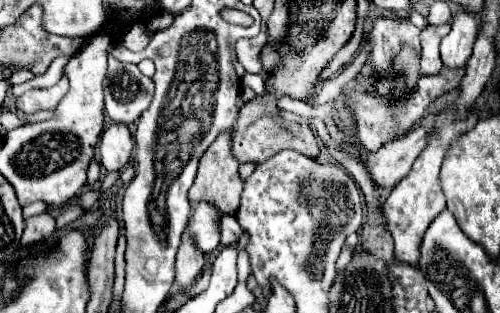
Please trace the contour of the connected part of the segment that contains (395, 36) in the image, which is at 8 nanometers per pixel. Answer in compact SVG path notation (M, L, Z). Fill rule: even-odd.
M375 18L373 30L365 42L373 42L373 52L369 64L365 66L365 76L373 74L375 70L389 70L391 56L401 50L403 42L421 50L419 28L403 18Z

